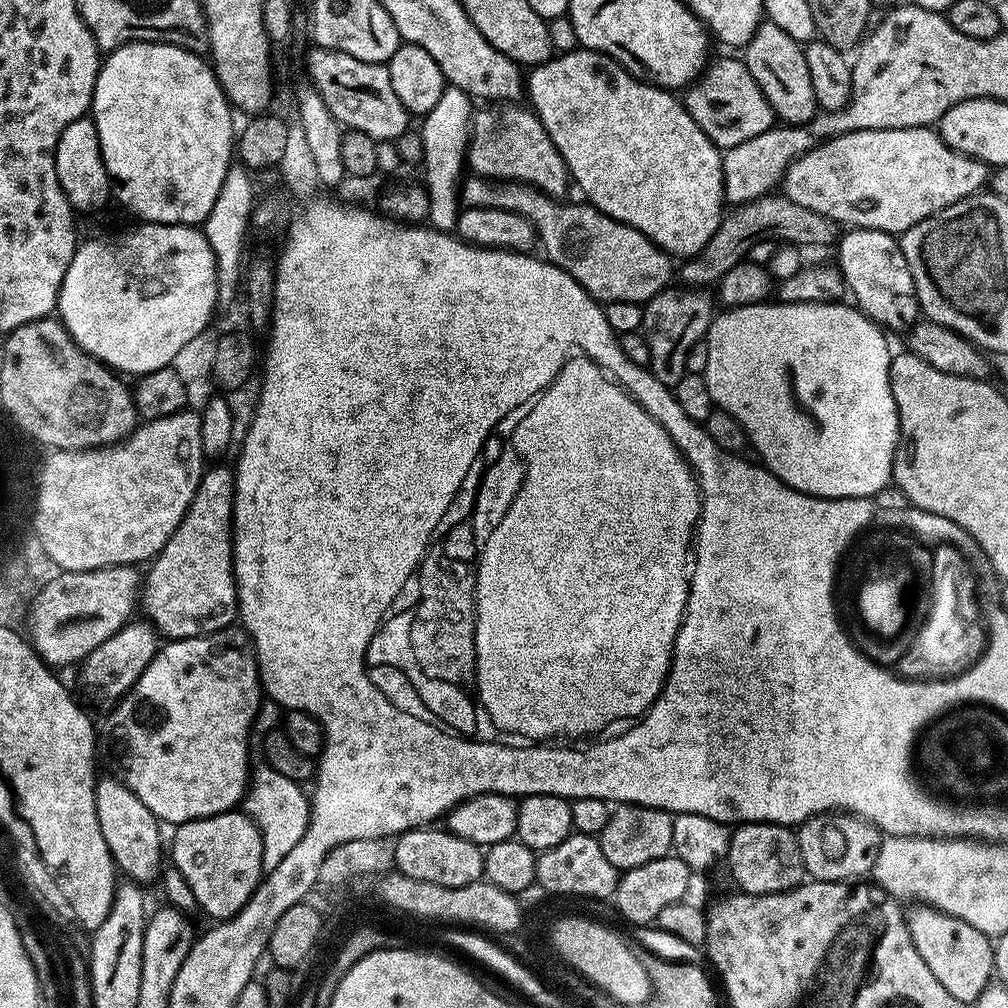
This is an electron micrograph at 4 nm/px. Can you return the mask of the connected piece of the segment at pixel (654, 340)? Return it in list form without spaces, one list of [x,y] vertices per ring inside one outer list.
[[[677,287],[663,288],[657,296],[650,298],[643,305],[642,331],[650,346],[648,368],[652,376],[658,378],[658,382],[671,389],[675,389],[676,383],[688,371],[686,354],[690,354],[690,346],[694,346],[694,342],[705,339],[708,327],[712,325],[714,319],[714,311],[712,312],[714,300],[707,291],[699,287]]]

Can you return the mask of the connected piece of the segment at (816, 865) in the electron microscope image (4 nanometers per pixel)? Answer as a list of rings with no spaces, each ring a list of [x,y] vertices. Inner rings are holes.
[[[824,812],[820,816],[812,816],[799,825],[796,832],[796,841],[798,850],[802,854],[804,870],[812,880],[856,882],[867,877],[874,866],[874,858],[878,858],[881,839],[882,833],[875,824],[866,822],[860,816],[853,816],[851,812]]]

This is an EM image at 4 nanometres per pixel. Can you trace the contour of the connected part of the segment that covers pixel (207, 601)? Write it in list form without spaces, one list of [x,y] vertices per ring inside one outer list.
[[[224,462],[205,467],[198,490],[170,542],[147,565],[138,597],[143,615],[161,637],[185,640],[209,636],[237,619],[236,579],[232,565],[232,499],[236,473]]]

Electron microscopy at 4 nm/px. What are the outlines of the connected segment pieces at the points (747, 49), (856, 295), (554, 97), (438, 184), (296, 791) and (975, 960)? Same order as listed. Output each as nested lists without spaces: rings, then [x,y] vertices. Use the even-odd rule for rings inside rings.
[[[762,22],[750,38],[750,42],[742,49],[742,59],[750,74],[754,74],[754,82],[758,82],[758,90],[766,94],[773,113],[783,123],[799,124],[811,120],[817,113],[818,105],[814,98],[814,86],[810,82],[810,66],[806,66],[806,54],[801,41],[790,38],[779,26]]]
[[[853,228],[839,237],[838,267],[848,284],[848,292],[864,315],[885,330],[903,333],[921,319],[920,303],[914,290],[910,266],[900,249],[900,241],[891,232]]]
[[[583,46],[553,55],[526,76],[527,103],[562,154],[575,187],[577,184],[584,191],[583,199],[610,218],[646,234],[669,256],[689,258],[703,250],[724,219],[724,166],[721,149],[706,138],[683,103],[672,96],[671,91],[630,75],[606,54]]]
[[[445,87],[442,98],[434,109],[427,113],[420,125],[423,140],[424,185],[429,194],[430,210],[427,218],[429,227],[440,232],[455,231],[460,213],[459,186],[462,166],[466,162],[467,145],[471,135],[471,121],[474,114],[473,97],[467,96],[460,88]]]
[[[260,762],[251,769],[248,790],[242,801],[242,810],[256,824],[260,831],[262,844],[263,873],[274,870],[282,859],[294,850],[301,841],[302,835],[309,825],[311,801],[309,795],[301,789],[301,783],[286,778],[266,762]]]
[[[927,906],[913,908],[916,909],[912,913],[909,911],[906,916],[908,933],[918,954],[922,954],[922,962],[926,962],[926,966],[930,966],[930,974],[934,974],[934,978],[938,978],[938,982],[942,982],[942,986],[946,986],[946,990],[950,990],[950,994],[954,994],[954,998],[958,998],[958,1002],[966,1002],[970,1006],[975,1005],[982,990],[986,990],[986,986],[994,976],[993,941],[986,934],[982,934],[982,930],[974,930],[974,926],[970,926],[970,922],[962,922],[962,918],[954,918],[950,914],[939,912],[937,908]]]

